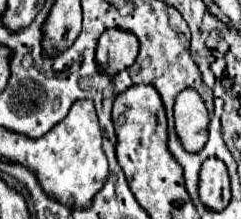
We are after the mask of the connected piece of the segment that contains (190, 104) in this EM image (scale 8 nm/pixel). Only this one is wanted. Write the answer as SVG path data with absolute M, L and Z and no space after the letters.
M184 88L176 96L174 106L174 120L176 120L176 132L180 136L182 146L190 152L202 150L208 138L208 110L204 100L194 88Z

